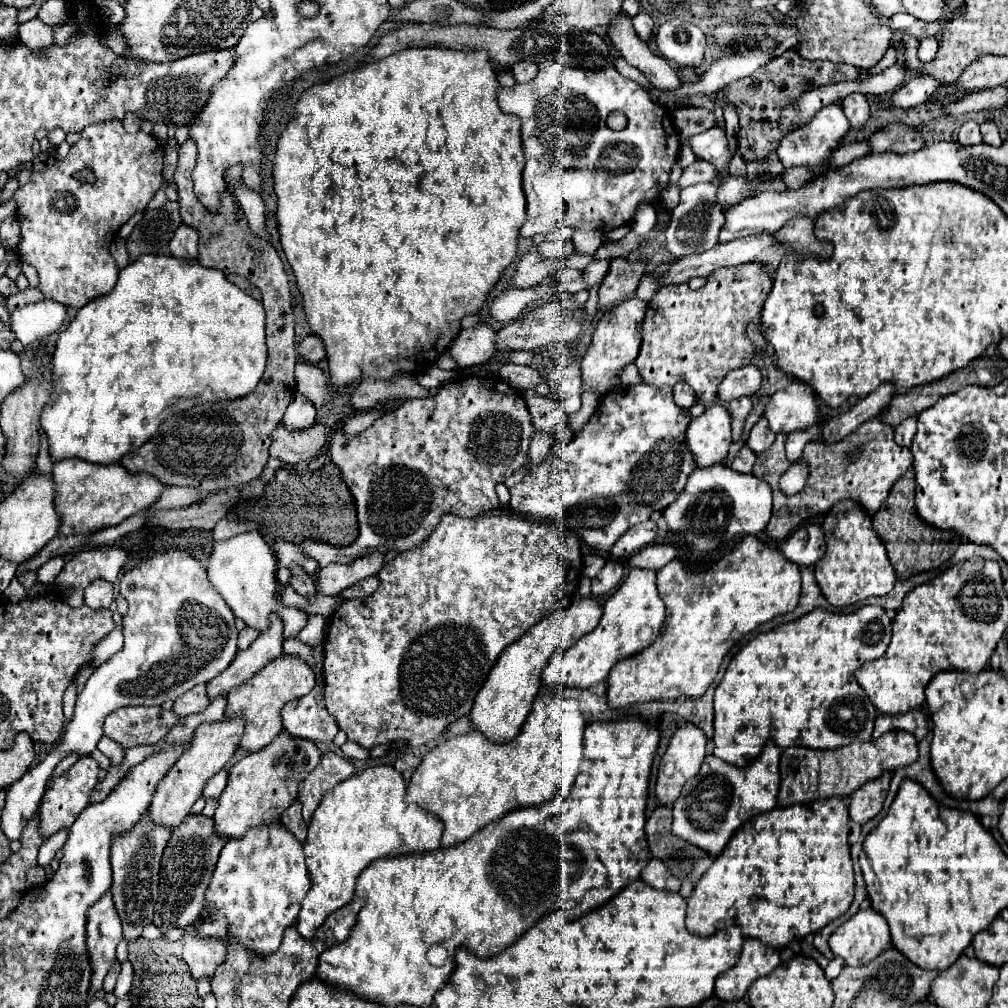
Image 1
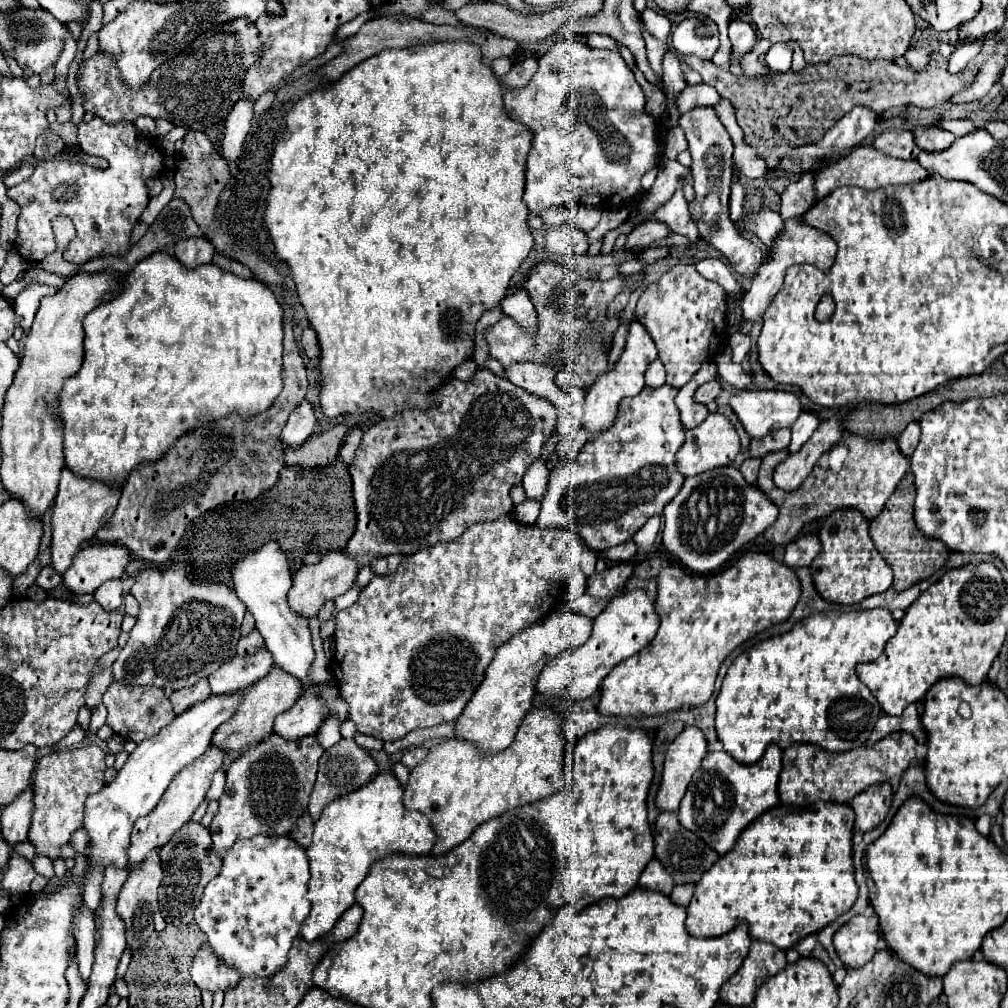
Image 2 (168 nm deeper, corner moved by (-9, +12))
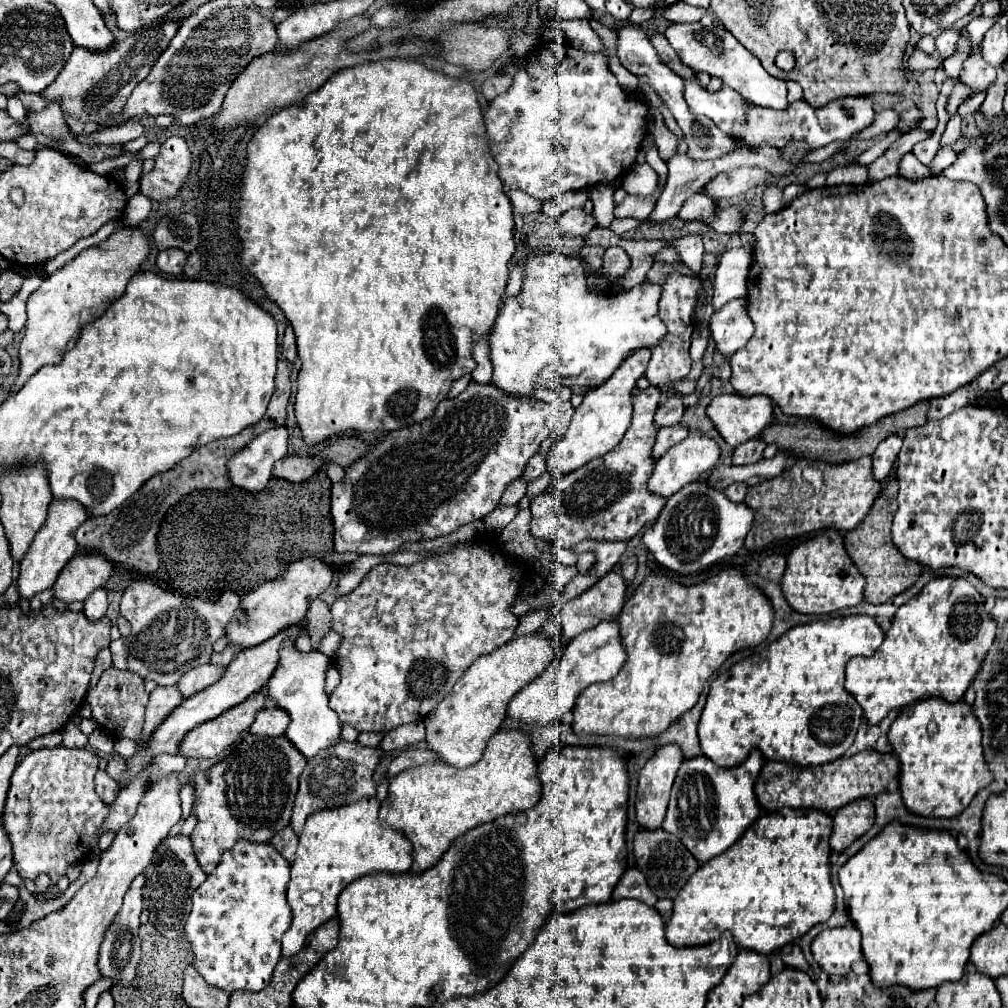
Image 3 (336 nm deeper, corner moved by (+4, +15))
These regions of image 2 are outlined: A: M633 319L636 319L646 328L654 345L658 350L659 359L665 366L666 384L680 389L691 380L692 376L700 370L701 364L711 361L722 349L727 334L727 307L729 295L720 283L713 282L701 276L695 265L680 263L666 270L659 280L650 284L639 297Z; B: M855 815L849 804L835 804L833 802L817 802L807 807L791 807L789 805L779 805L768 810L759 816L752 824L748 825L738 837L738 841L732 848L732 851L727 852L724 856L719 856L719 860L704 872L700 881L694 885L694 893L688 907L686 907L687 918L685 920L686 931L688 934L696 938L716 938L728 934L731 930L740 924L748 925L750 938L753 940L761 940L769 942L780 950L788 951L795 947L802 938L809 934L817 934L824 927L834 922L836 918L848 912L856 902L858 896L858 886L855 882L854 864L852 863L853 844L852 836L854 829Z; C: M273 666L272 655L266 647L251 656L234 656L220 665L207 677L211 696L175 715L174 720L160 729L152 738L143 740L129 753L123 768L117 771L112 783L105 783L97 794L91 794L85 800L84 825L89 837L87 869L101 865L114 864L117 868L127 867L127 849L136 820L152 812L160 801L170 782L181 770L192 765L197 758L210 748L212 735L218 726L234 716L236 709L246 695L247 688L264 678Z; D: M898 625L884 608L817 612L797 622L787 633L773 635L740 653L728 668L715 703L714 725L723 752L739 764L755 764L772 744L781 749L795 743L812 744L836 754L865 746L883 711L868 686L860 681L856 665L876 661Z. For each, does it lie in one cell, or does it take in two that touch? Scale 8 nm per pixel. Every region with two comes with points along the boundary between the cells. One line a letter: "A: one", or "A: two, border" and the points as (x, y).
A: one
B: one
C: two, border (246, 689), (240, 688), (228, 693), (211, 695)
D: one

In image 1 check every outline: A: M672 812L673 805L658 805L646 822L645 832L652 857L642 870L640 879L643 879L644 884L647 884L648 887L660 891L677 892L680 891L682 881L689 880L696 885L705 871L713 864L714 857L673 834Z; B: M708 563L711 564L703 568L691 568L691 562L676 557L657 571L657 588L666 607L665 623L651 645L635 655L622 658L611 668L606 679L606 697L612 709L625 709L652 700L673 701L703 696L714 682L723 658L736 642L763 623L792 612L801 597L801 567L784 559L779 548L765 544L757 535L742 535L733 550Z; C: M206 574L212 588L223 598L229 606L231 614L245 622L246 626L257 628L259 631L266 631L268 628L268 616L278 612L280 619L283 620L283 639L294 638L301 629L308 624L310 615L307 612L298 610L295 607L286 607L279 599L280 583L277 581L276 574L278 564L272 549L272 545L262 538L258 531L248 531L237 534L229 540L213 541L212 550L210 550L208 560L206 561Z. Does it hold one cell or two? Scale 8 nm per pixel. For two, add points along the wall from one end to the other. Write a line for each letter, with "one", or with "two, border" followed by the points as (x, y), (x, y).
A: two, border (652, 858), (660, 859), (673, 874), (682, 880)
B: one
C: one

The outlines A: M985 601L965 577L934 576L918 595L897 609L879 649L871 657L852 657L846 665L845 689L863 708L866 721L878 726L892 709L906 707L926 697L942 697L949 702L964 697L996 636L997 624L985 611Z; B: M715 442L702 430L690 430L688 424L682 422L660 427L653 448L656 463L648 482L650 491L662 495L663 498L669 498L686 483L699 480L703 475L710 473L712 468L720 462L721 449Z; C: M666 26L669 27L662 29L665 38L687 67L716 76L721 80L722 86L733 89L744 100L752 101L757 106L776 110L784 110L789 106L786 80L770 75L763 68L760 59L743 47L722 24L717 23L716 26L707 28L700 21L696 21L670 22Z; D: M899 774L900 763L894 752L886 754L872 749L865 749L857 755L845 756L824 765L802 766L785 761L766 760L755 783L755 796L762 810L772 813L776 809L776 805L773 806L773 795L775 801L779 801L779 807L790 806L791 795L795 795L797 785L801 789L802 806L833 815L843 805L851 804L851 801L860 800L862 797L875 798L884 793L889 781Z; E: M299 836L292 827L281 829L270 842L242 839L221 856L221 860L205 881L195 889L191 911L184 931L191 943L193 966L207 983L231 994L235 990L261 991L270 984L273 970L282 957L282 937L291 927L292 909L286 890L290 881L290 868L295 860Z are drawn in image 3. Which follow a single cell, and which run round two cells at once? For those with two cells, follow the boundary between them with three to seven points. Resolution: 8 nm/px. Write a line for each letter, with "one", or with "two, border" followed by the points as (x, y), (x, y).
A: one
B: two, border (690, 430), (673, 444), (656, 459)
C: one
D: one
E: two, border (270, 842), (279, 853), (290, 864)

